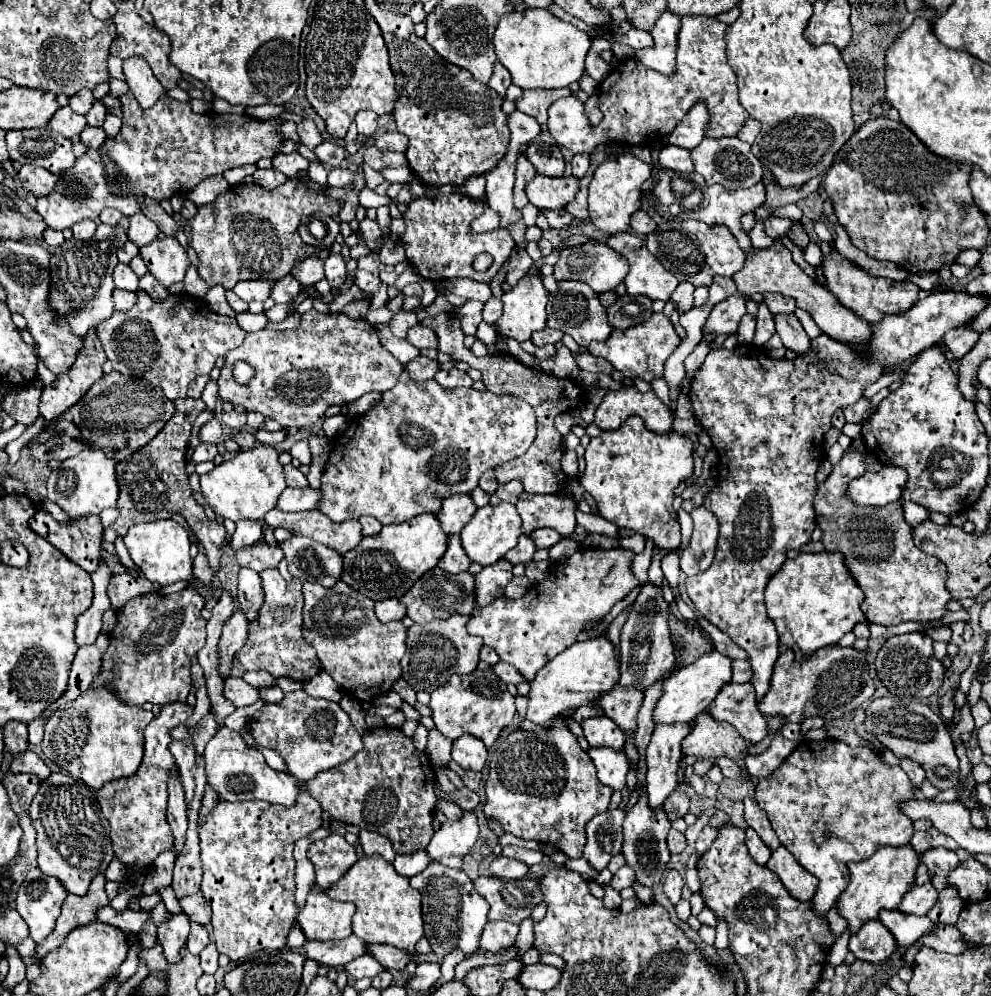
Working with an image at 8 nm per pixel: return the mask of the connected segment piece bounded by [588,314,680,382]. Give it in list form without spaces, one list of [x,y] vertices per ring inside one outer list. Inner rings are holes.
[[[652,314],[650,320],[628,330],[614,330],[606,342],[592,342],[588,346],[588,352],[606,358],[610,364],[614,364],[614,370],[622,372],[626,378],[642,378],[646,382],[652,382],[664,374],[664,362],[678,344],[680,336],[676,334],[674,324],[664,314]]]

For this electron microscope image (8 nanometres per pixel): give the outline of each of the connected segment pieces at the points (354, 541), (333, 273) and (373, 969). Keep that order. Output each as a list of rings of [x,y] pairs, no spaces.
[[[272,508],[264,520],[272,528],[286,528],[296,536],[308,536],[316,542],[322,542],[326,546],[332,546],[334,550],[340,550],[340,554],[350,552],[356,548],[362,540],[362,528],[358,520],[346,520],[346,522],[332,522],[328,516],[320,514],[318,510],[308,512],[280,512]]]
[[[330,254],[326,260],[326,278],[332,288],[340,288],[346,282],[346,264],[342,254]]]
[[[364,956],[364,958],[356,958],[356,960],[348,962],[344,966],[344,970],[348,974],[352,974],[356,980],[360,980],[360,978],[374,978],[384,968],[380,966],[380,962],[376,962],[374,956]]]

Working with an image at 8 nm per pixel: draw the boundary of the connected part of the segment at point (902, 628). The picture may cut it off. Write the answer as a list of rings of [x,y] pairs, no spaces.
[[[802,552],[796,558],[786,560],[784,566],[772,576],[772,580],[766,586],[768,618],[774,622],[780,642],[786,644],[796,654],[796,662],[804,662],[804,658],[818,648],[836,644],[844,634],[852,632],[852,628],[860,622],[868,624],[871,638],[887,640],[907,632],[949,626],[956,621],[965,622],[969,616],[966,609],[947,611],[942,618],[932,624],[905,622],[885,627],[866,620],[866,616],[860,610],[862,600],[864,592],[856,586],[854,578],[848,574],[844,558],[840,554],[830,554],[830,552],[818,552],[818,554]]]

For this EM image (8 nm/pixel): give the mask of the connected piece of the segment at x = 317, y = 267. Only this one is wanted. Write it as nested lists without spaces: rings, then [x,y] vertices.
[[[316,256],[304,258],[292,268],[292,274],[300,280],[302,286],[314,286],[318,280],[324,278],[324,260]]]

